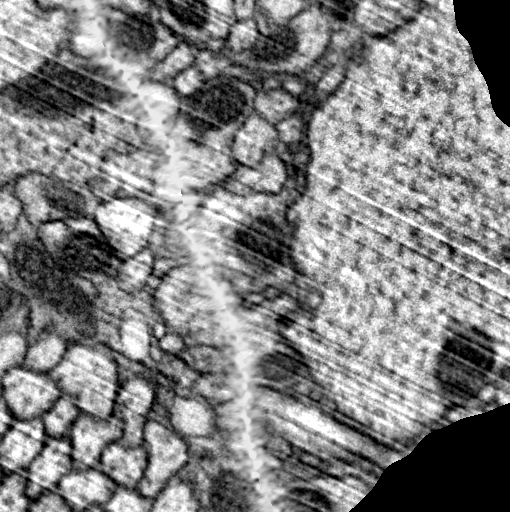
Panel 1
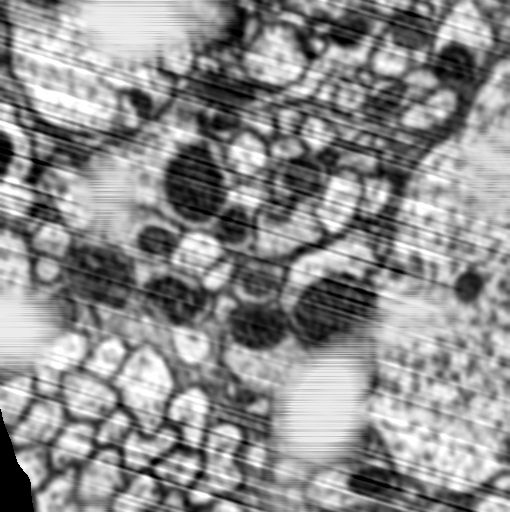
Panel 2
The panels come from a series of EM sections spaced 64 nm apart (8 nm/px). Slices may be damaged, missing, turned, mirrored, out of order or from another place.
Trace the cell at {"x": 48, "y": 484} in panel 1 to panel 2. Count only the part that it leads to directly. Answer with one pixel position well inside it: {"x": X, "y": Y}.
{"x": 103, "y": 476}

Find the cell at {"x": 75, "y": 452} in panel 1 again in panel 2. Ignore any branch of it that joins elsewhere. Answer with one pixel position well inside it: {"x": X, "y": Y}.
{"x": 138, "y": 453}

